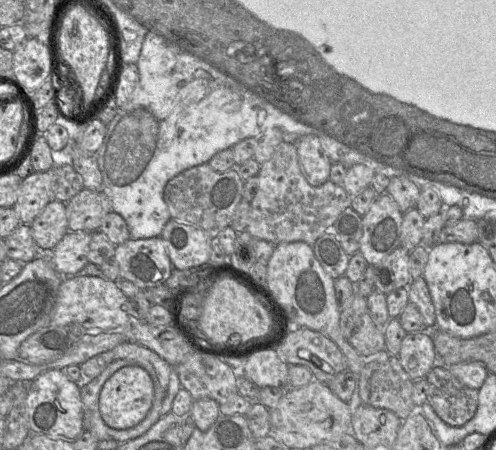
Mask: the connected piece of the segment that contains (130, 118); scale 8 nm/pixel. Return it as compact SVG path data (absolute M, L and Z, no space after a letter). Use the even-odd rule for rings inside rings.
M153 32L146 34L136 64L139 70L137 86L128 103L118 108L114 118L107 125L103 142L96 151L102 176L101 191L109 198L112 211L125 220L132 239L160 237L164 226L171 219L163 192L172 178L189 168L207 163L218 152L232 148L246 138L258 137L272 128L281 130L285 142L294 142L305 135L317 136L331 162L339 162L346 168L363 164L389 179L397 176L407 177L410 174L398 168L386 169L373 159L321 131L296 121L217 68L183 52Z

